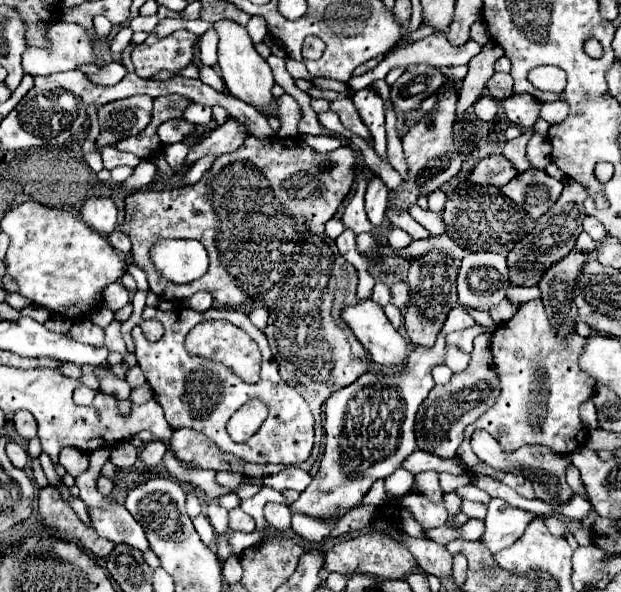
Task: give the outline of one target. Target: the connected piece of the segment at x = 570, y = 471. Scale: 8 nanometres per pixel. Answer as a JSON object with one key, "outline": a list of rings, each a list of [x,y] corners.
{"outline":[[[569,466],[567,468],[567,484],[571,486],[571,490],[583,498],[587,498],[587,494],[583,492],[583,484],[581,484],[581,476],[579,476],[579,470],[575,466]]]}

